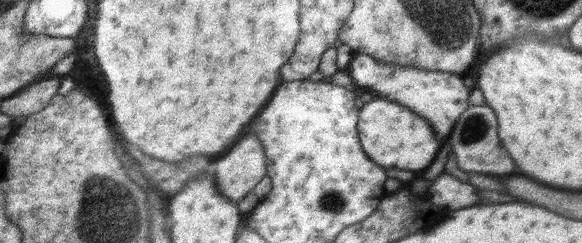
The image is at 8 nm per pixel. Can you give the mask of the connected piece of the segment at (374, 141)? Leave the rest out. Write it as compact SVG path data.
M375 96L360 108L358 117L357 132L361 148L379 166L391 166L395 174L407 175L412 171L425 170L433 162L439 150L439 140L422 116L398 102Z

